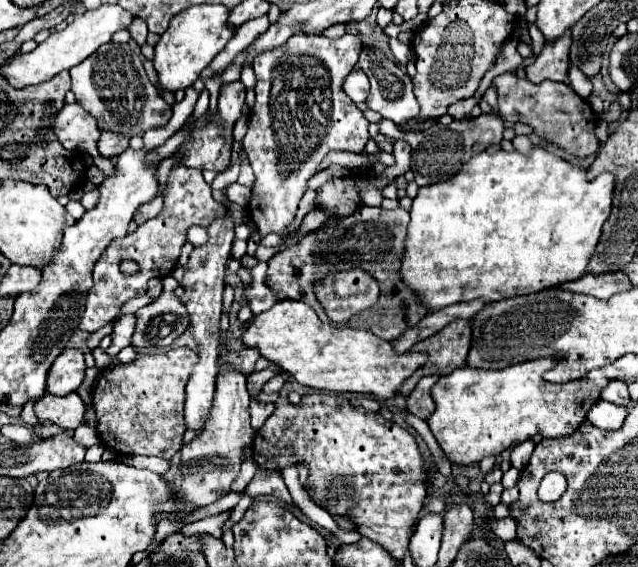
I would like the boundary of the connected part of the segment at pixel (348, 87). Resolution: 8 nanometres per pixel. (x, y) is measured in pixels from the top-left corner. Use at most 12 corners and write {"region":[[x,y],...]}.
{"region":[[352,69],[344,91],[354,103],[368,97],[370,85],[362,69]]}

